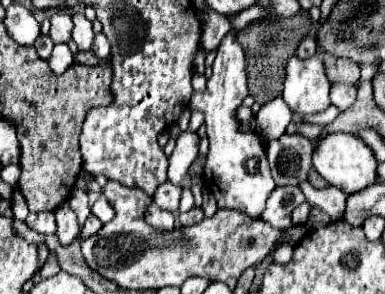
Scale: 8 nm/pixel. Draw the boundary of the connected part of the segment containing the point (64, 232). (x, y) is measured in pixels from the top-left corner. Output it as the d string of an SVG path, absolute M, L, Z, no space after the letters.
M63 203L61 207L55 209L57 217L57 235L63 245L69 245L77 235L79 235L79 223L75 211L69 207L69 203Z

